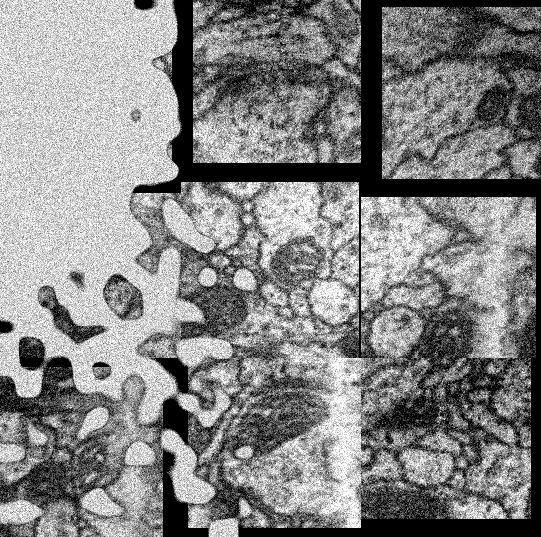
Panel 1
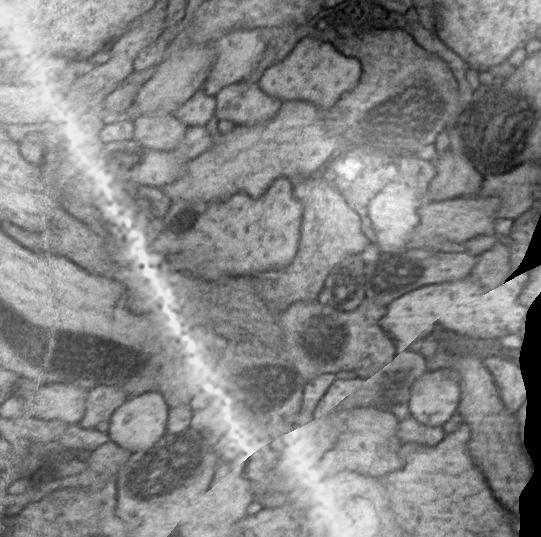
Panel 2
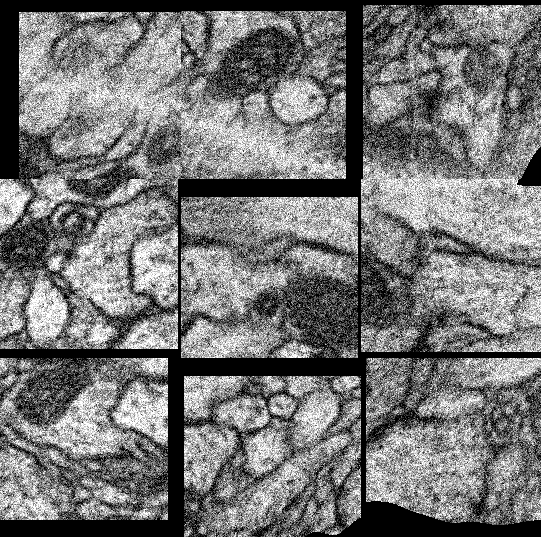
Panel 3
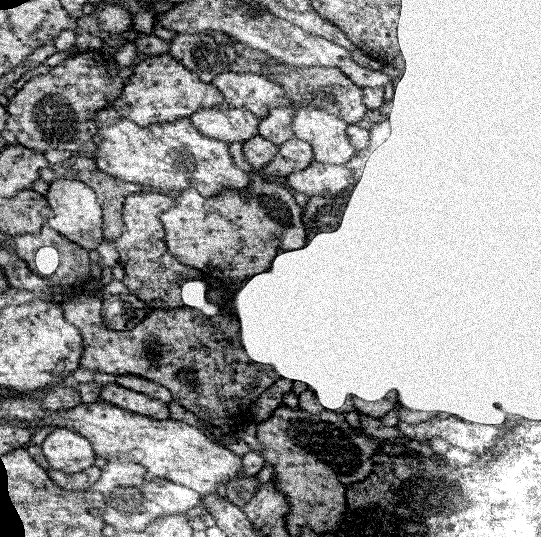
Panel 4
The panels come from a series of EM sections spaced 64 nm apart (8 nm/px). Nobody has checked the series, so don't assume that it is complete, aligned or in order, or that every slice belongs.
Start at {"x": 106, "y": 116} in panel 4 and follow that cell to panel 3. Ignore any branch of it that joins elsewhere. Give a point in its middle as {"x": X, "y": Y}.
{"x": 114, "y": 371}

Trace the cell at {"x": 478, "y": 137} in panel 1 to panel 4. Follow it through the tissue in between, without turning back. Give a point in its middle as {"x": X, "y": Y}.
{"x": 173, "y": 155}

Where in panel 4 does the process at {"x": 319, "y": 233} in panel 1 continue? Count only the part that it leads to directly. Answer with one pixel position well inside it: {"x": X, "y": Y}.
{"x": 312, "y": 456}

